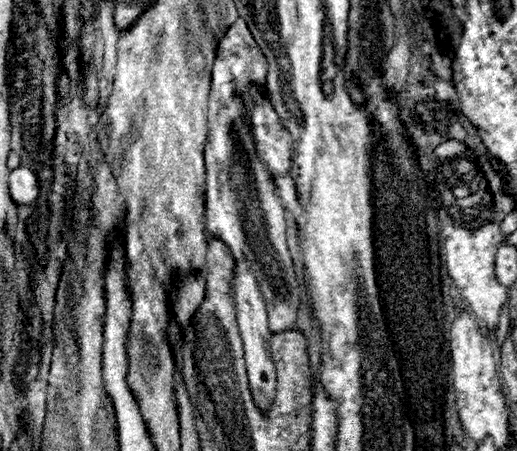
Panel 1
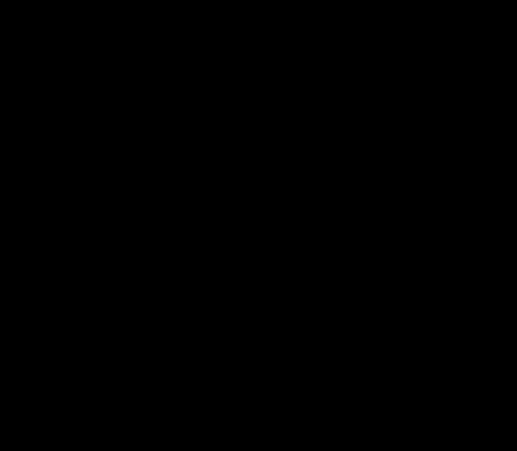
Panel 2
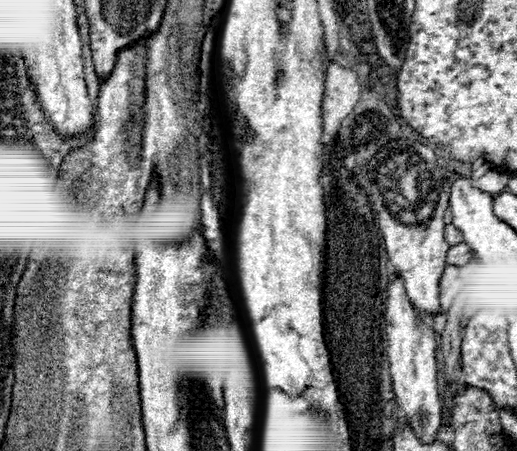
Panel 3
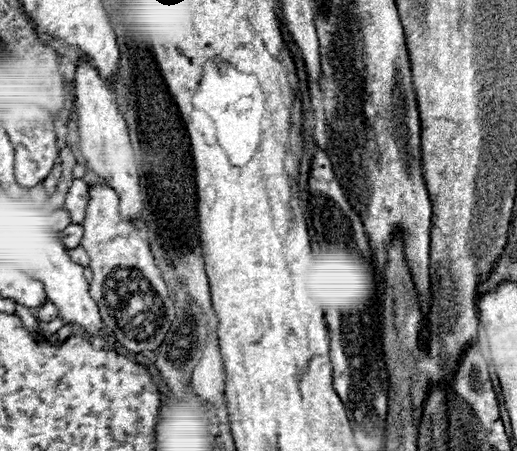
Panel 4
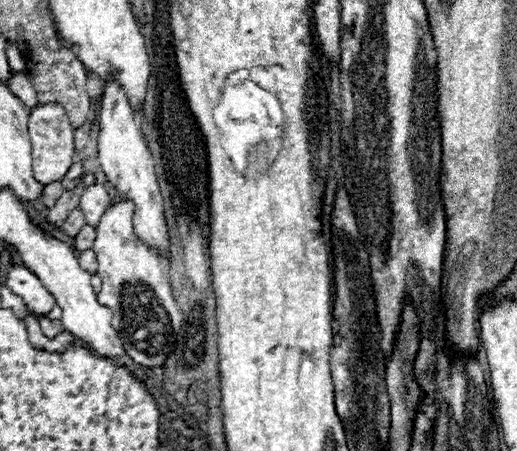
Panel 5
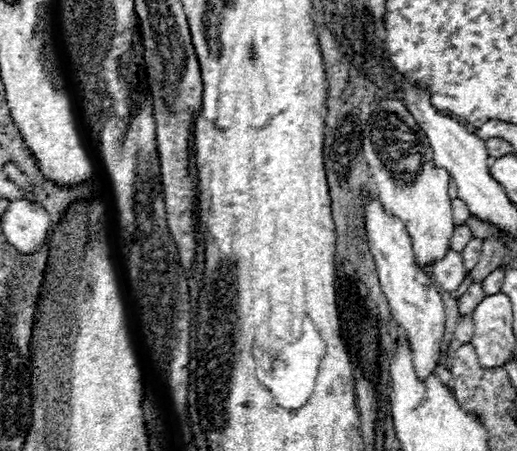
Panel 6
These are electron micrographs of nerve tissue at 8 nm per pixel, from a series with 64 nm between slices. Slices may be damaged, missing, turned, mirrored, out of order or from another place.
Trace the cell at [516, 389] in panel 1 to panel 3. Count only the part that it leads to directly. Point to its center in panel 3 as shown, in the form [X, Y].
[452, 338]

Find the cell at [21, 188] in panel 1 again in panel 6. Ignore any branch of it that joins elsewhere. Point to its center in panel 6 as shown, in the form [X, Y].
[27, 225]

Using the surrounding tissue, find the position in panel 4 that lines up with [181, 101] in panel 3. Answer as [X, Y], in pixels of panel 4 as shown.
[401, 348]

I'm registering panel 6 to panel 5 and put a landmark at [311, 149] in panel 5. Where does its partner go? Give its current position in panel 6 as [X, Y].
[224, 330]

